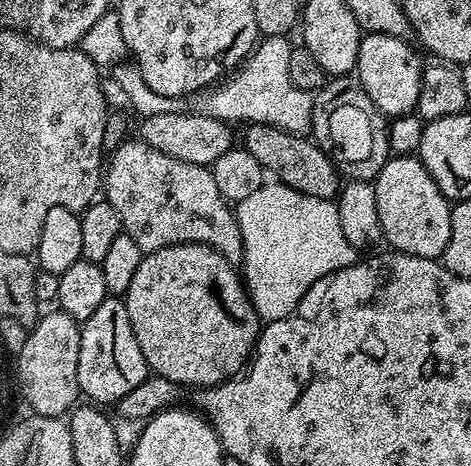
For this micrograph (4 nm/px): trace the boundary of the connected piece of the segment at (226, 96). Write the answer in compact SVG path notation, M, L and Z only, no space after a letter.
M282 35L261 38L252 54L235 74L228 77L233 79L225 78L219 85L205 90L199 96L204 106L201 108L211 109L229 121L244 119L254 123L268 123L271 127L282 127L293 133L307 132L312 126L313 96L296 88L294 82L290 81L289 60L293 44L288 41Z

